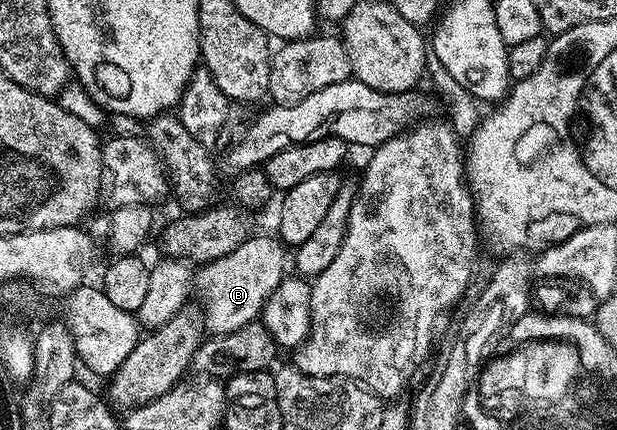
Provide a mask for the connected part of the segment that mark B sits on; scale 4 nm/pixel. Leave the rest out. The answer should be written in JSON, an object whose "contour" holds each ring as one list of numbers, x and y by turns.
{"contour":[[254,234,226,256,202,262,196,268,193,277,195,295,201,298,199,306,205,317,205,330,210,336,234,333,242,329,243,325,256,320,265,308,267,297,271,297,282,279,286,278,286,244,270,235]]}

